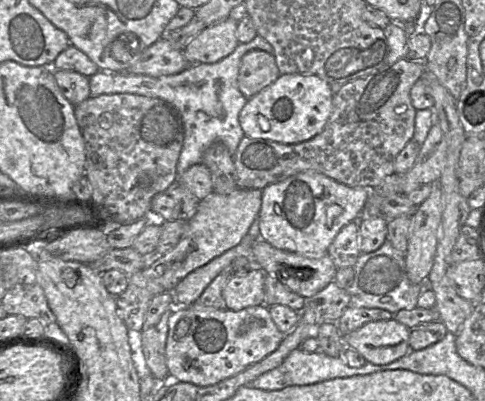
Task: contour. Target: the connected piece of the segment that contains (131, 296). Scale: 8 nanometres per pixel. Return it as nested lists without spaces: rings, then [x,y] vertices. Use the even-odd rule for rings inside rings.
[[[129,284],[119,296],[114,296],[117,305],[117,314],[123,320],[127,330],[142,331],[145,314],[152,295],[146,289]]]

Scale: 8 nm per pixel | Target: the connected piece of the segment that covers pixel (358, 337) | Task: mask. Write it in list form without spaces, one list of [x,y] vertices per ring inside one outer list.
[[[392,319],[369,322],[343,337],[346,348],[360,353],[375,365],[390,364],[411,351],[410,330]]]

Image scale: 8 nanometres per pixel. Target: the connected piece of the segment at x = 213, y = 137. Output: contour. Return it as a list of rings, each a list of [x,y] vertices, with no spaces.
[[[257,34],[250,42],[239,43],[230,55],[220,61],[190,65],[175,75],[151,77],[98,71],[89,77],[90,97],[126,93],[158,98],[172,104],[179,111],[184,124],[184,142],[177,164],[178,178],[191,166],[200,164],[203,153],[213,143],[220,142],[232,156],[235,154],[245,136],[239,122],[239,114],[247,102],[247,98],[238,89],[237,80],[241,59],[252,50],[274,54],[273,47]]]

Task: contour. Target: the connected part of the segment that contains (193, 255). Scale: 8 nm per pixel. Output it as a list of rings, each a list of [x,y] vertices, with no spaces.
[[[236,189],[229,194],[213,192],[199,201],[197,212],[187,221],[178,244],[159,256],[149,258],[149,265],[142,270],[143,275],[148,279],[169,279],[172,283],[179,283],[188,274],[236,247],[258,218],[261,204],[260,189]]]

